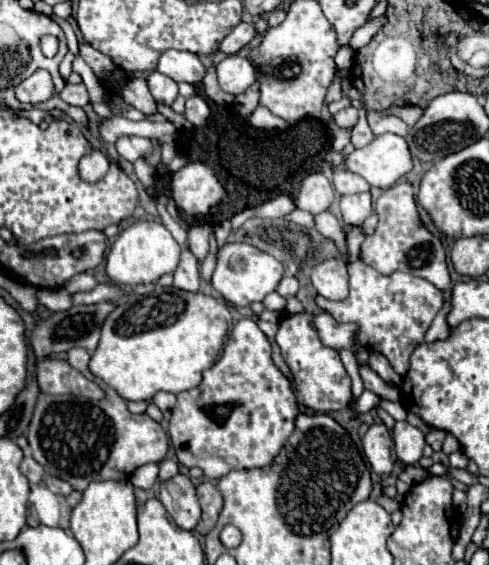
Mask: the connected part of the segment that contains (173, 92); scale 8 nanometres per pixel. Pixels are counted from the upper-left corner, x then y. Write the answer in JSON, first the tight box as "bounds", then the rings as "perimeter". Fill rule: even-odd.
{"bounds":[146,72,178,106],"perimeter":[[[152,72],[146,82],[148,82],[148,88],[150,88],[150,94],[154,96],[154,100],[158,104],[172,106],[172,102],[178,96],[178,84],[174,80],[170,80],[168,76],[164,76],[160,72]]]}

